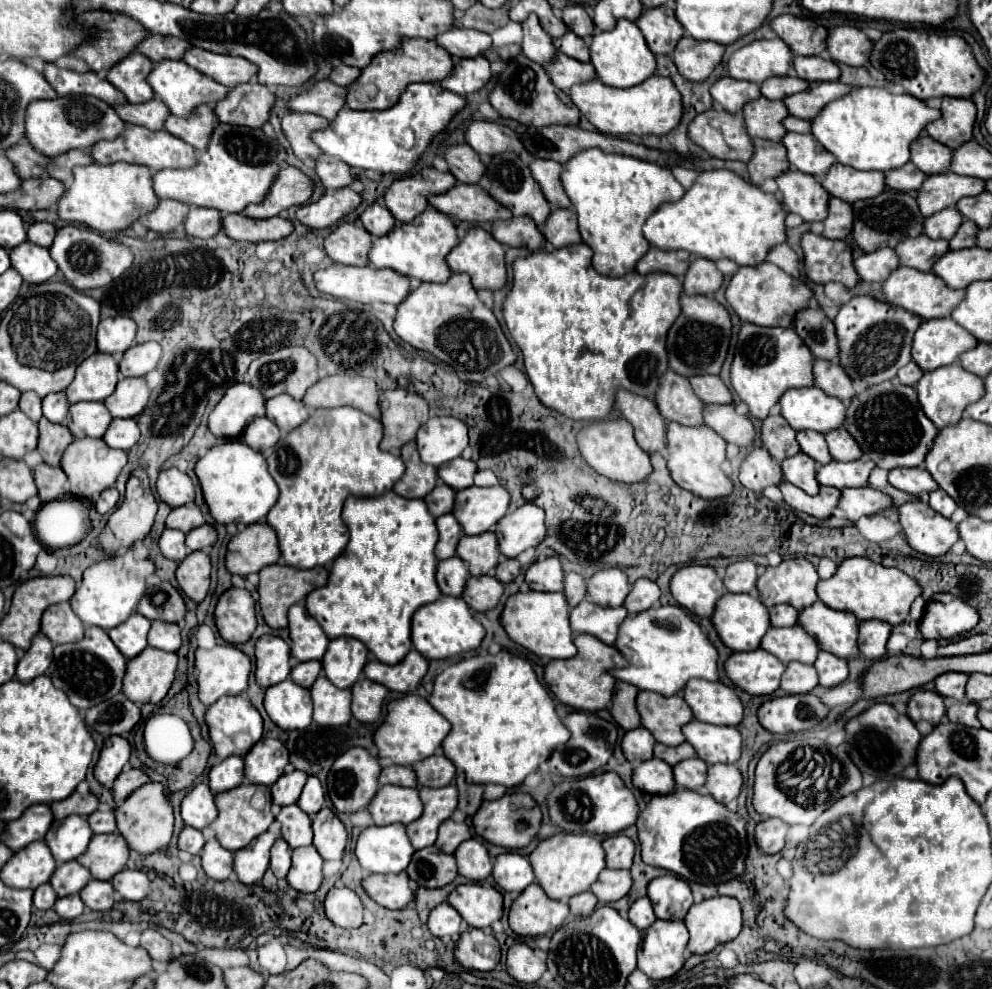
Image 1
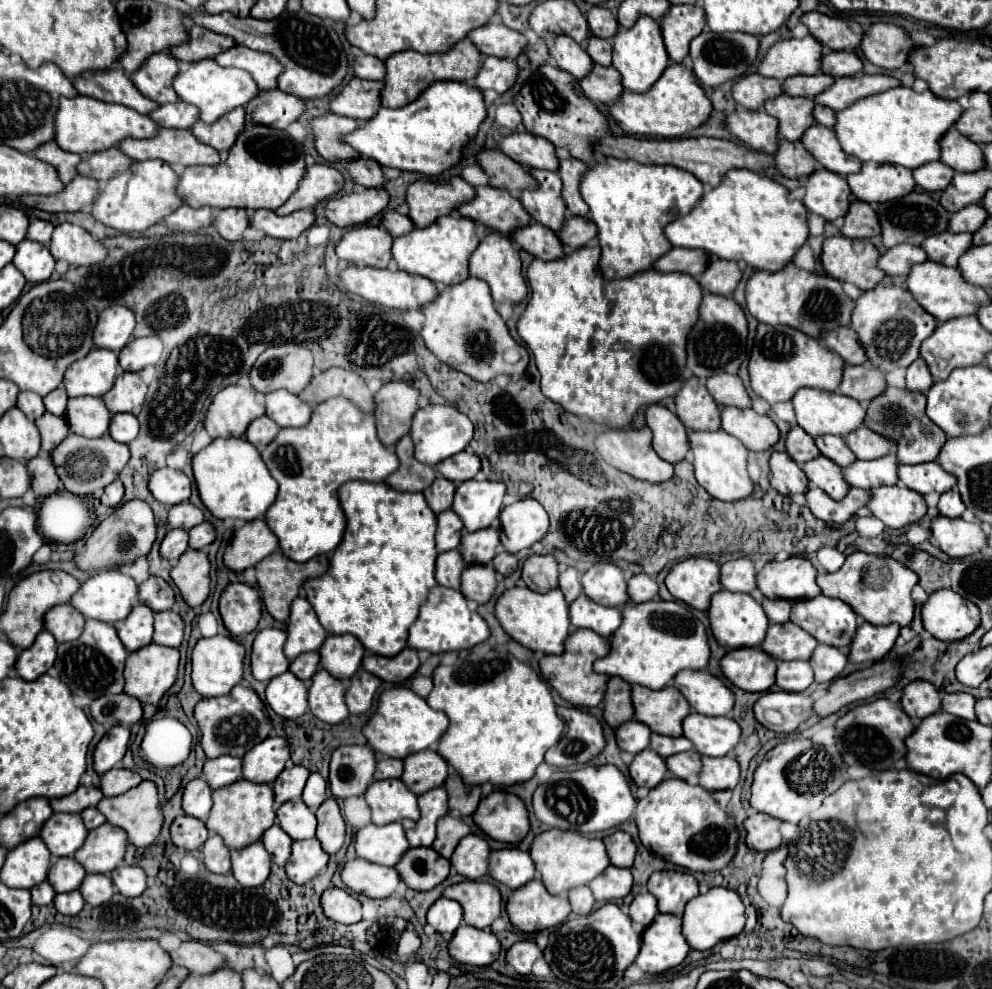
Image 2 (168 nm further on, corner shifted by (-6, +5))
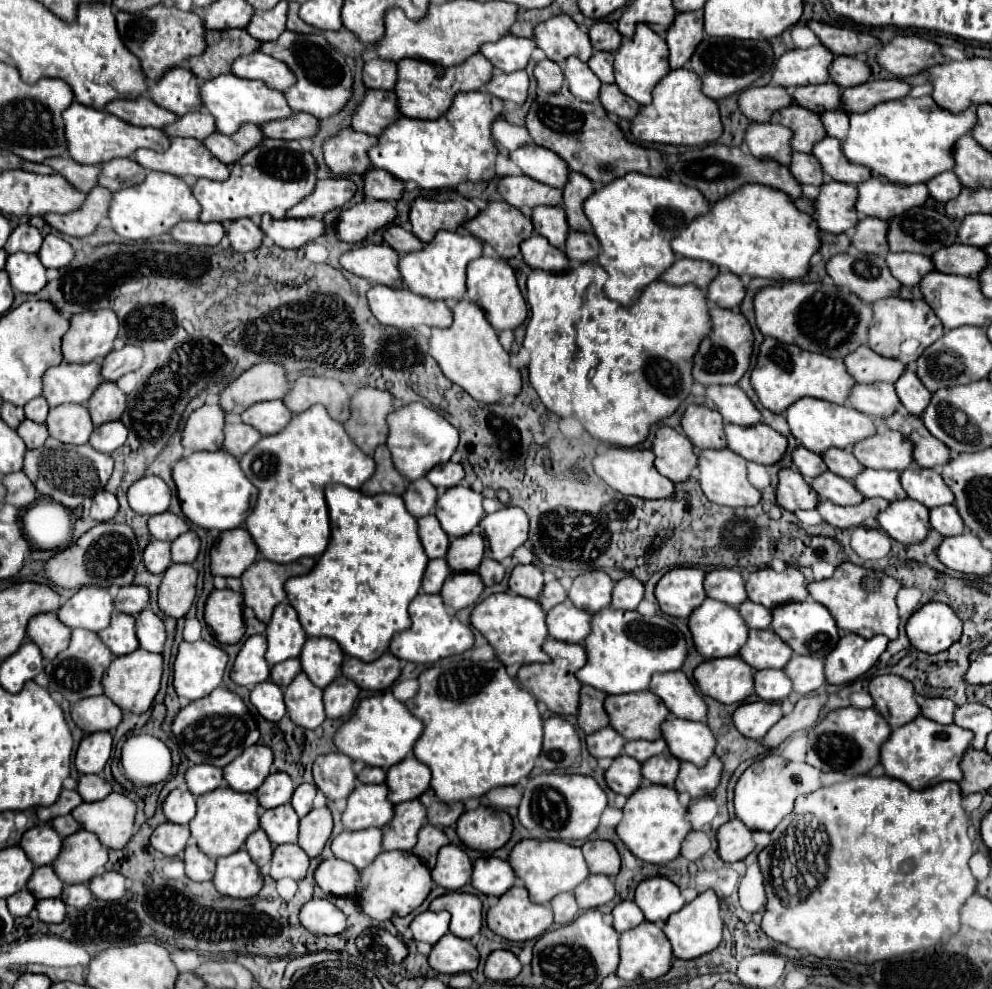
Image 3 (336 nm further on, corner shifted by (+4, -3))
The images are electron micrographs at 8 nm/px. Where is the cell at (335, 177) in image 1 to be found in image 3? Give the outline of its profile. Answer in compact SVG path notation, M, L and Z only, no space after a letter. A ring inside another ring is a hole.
M373 168L365 176L365 196L375 200L397 202L403 196L403 182L395 180L387 170Z

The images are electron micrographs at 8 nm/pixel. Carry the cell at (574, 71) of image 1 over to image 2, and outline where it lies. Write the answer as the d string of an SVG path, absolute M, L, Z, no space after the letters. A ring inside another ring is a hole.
M593 64L591 72L585 78L579 78L579 88L593 104L609 104L617 100L623 90L621 74L613 66Z

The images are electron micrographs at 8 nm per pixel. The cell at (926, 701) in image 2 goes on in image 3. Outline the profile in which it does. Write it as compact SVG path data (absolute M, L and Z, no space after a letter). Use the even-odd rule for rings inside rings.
M875 676L869 682L869 694L875 702L877 712L887 720L893 730L919 716L919 704L913 686L901 676Z

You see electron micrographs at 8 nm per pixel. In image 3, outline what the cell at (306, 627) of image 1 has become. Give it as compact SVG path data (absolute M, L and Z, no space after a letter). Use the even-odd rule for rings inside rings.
M281 602L275 606L273 616L265 630L265 638L267 638L265 660L271 666L287 658L297 658L301 654L307 634L303 632L297 620L297 612L289 602Z

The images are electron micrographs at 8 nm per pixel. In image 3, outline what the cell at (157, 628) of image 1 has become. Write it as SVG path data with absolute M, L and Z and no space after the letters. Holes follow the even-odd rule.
M151 608L141 610L141 614L135 620L135 632L139 638L141 648L149 652L161 652L165 644L165 626L163 622L153 614Z

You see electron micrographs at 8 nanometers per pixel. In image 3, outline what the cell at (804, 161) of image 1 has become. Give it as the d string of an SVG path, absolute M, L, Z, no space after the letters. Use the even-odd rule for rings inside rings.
M827 136L825 140L821 140L821 144L815 144L813 154L815 154L815 158L819 158L825 176L833 178L837 182L859 184L873 176L869 168L863 168L863 166L847 160L841 150L841 142L835 138Z

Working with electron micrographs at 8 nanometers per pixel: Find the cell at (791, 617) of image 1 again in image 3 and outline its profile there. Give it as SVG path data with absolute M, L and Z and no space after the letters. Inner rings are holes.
M745 600L741 606L739 606L739 614L743 616L745 624L749 628L757 628L757 630L765 630L769 628L771 624L771 610L769 608L763 608L761 604L755 604L751 600Z

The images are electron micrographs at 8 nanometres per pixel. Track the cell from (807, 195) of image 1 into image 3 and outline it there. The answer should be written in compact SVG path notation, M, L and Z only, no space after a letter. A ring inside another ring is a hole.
M829 180L821 186L821 194L815 200L817 224L821 230L841 234L857 226L859 216L855 210L857 188L851 184Z

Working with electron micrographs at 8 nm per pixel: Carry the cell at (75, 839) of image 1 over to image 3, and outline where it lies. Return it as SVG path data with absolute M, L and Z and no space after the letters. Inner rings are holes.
M39 824L27 830L19 842L33 866L51 864L61 850L61 836L51 828L51 824Z

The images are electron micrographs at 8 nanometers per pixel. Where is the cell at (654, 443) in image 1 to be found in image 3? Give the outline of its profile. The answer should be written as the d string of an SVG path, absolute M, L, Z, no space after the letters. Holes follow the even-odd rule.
M661 426L655 434L653 442L655 452L655 466L657 470L673 482L685 482L693 476L697 468L697 454L691 440L685 434L669 426Z

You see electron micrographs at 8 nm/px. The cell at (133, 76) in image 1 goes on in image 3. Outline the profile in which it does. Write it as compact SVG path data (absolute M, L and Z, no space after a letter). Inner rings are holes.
M185 66L167 70L167 74L157 84L149 86L147 96L159 106L175 112L177 116L203 110L199 96L199 78L195 78L193 72Z

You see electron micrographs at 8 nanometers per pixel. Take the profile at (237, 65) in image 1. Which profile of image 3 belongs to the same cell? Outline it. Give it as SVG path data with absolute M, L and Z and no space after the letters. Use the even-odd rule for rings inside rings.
M253 52L249 56L237 58L231 72L239 78L263 80L265 84L271 84L271 88L279 88L281 92L295 84L295 74L287 68L287 64L263 52Z

